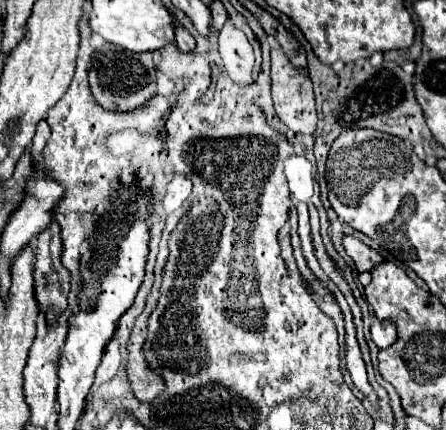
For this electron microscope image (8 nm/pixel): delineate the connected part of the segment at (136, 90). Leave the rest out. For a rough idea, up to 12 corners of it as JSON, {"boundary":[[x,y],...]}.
{"boundary":[[114,44],[92,54],[90,90],[104,110],[132,112],[156,94],[150,52]]}

